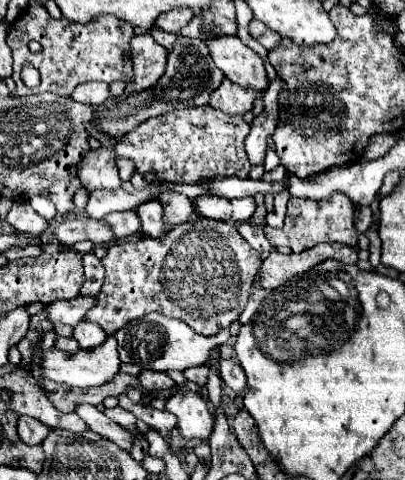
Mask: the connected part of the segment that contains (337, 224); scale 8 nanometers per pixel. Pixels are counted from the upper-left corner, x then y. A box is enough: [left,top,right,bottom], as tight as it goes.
[264,193,358,253]

